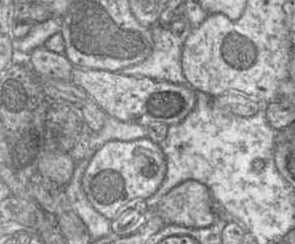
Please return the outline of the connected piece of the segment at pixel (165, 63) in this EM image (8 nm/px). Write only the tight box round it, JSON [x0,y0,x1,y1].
[122,24,185,84]

